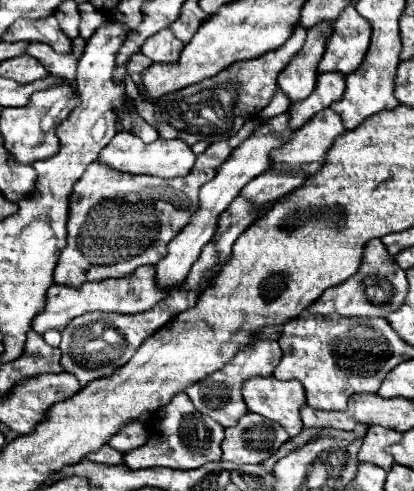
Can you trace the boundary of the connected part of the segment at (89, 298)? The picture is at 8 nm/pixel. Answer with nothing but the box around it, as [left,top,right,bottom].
[33,266,167,334]

